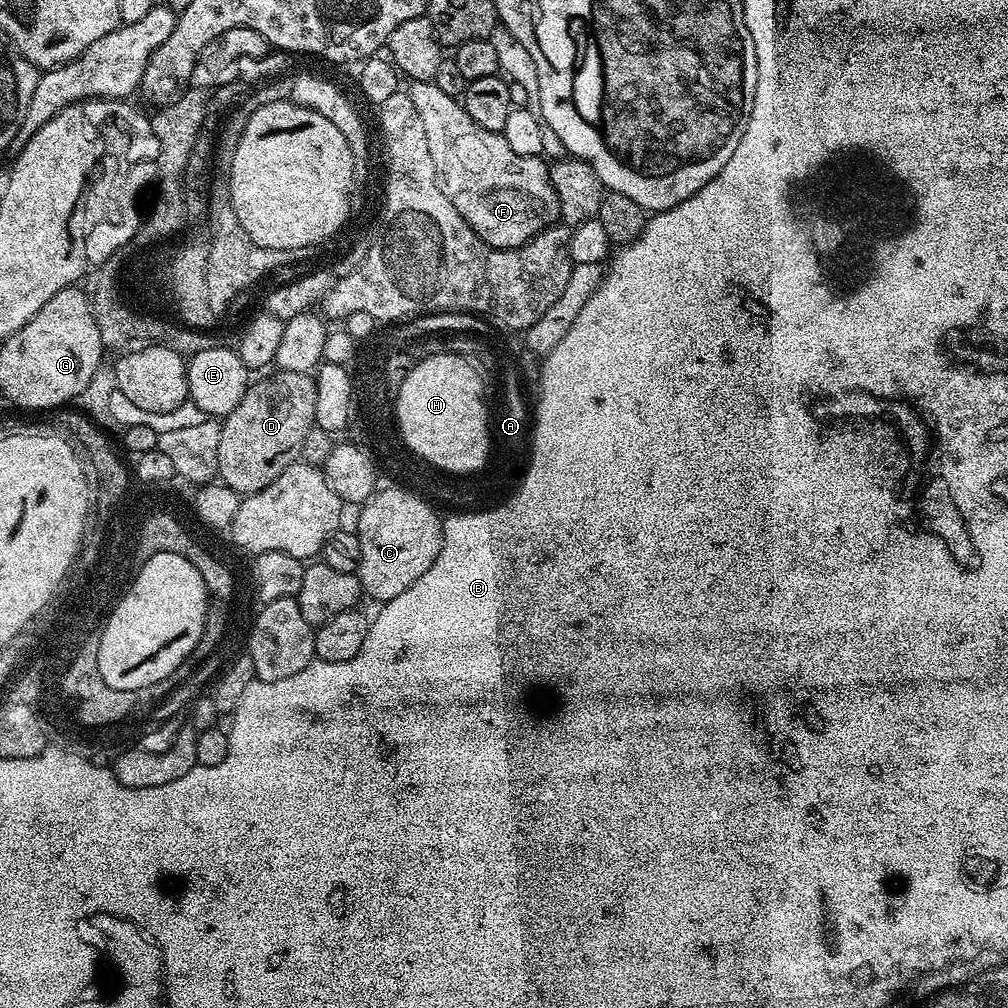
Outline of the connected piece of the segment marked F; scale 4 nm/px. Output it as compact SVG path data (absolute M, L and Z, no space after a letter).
M418 80L411 85L410 95L418 118L426 130L426 142L430 145L430 158L434 158L434 170L438 186L446 198L462 214L462 218L492 248L520 248L530 242L543 228L560 220L560 203L552 189L549 165L541 157L514 154L506 142L503 132L482 130L466 114L463 103L444 94L431 80Z

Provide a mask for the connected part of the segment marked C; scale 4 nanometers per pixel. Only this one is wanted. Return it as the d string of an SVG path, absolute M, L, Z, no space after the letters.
M401 486L397 491L388 492L381 487L358 508L360 517L354 531L358 546L362 546L358 573L360 587L363 595L375 602L398 598L402 590L410 590L410 586L414 586L414 582L434 566L434 558L438 558L438 550L442 550L442 539L438 536L442 521L438 518L437 509L412 490Z

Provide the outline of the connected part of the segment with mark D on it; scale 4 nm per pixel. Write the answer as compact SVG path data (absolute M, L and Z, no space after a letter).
M276 370L273 373L273 376L268 376L265 380L258 381L257 384L256 381L249 383L242 402L238 402L238 406L234 406L234 410L230 410L230 414L223 417L220 425L218 476L226 486L230 486L230 490L241 494L257 492L266 486L270 486L270 482L274 482L274 478L278 478L278 474L282 474L282 470L286 470L291 464L297 463L302 450L302 442L306 442L306 434L316 422L316 415L314 414L315 379L306 372Z

